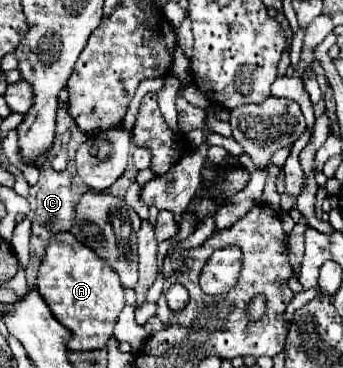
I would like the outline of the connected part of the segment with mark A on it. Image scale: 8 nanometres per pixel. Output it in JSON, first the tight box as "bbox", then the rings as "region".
{"bbox":[36,231,124,351],"region":[[[60,231],[48,241],[38,267],[36,289],[52,315],[72,331],[74,337],[68,341],[72,351],[106,347],[124,307],[124,289],[116,277],[116,271],[104,265],[104,261],[100,261],[100,257],[96,257],[96,253],[92,253],[84,243],[76,241],[72,233]]]}

